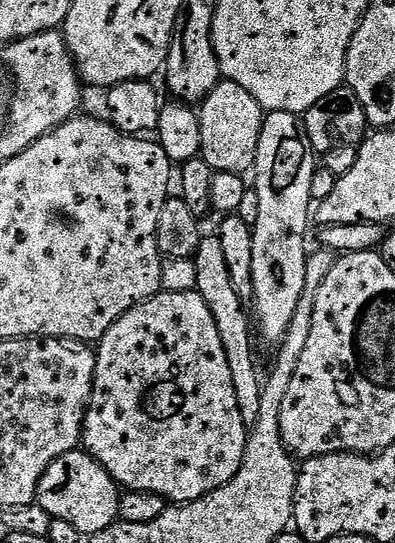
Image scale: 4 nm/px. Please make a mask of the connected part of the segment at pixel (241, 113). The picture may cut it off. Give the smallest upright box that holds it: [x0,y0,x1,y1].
[199,79,266,174]

